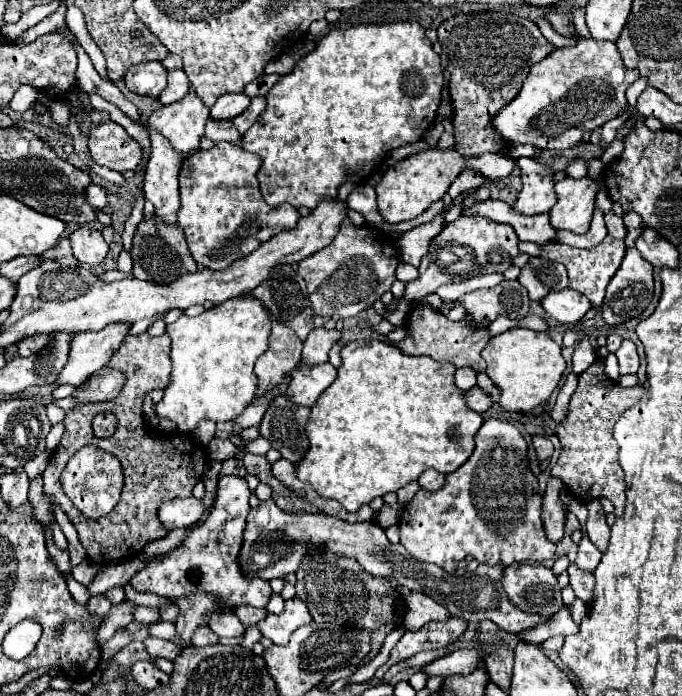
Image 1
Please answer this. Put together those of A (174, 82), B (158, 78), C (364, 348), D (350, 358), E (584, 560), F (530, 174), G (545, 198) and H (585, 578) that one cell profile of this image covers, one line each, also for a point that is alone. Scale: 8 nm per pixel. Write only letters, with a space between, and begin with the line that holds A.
A
B
C D
E
F G
H

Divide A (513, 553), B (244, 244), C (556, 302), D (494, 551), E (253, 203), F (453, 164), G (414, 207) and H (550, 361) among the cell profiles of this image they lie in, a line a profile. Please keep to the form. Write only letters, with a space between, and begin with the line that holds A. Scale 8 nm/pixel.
A D
B E
C
F G
H

